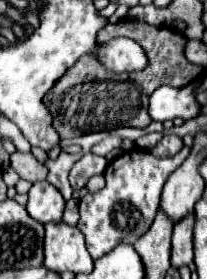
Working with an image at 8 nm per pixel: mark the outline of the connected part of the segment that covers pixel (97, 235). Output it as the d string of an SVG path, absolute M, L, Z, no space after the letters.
M184 146L172 158L156 158L148 150L134 148L108 162L104 170L106 186L100 192L86 194L80 200L78 228L86 236L86 246L94 260L110 252L116 244L134 244L152 226L166 178L182 164L188 154L188 146Z

